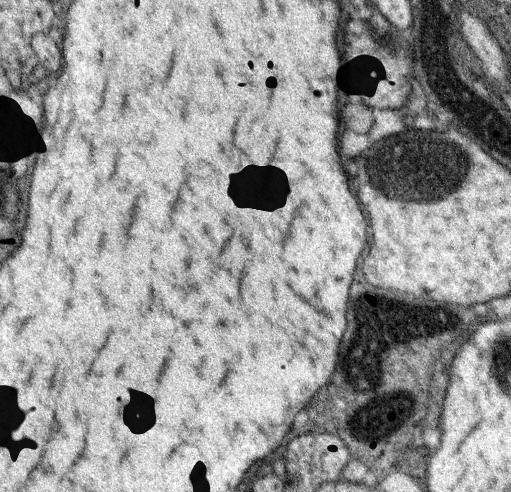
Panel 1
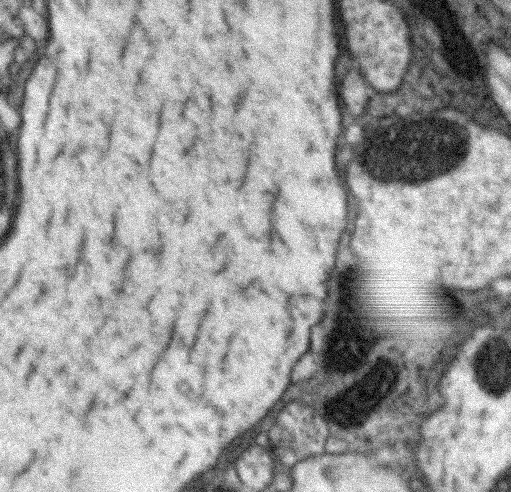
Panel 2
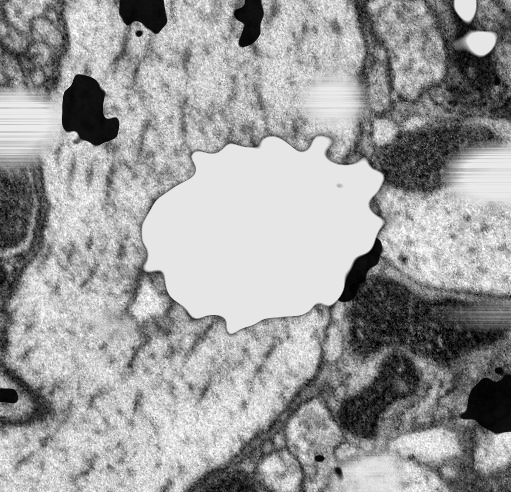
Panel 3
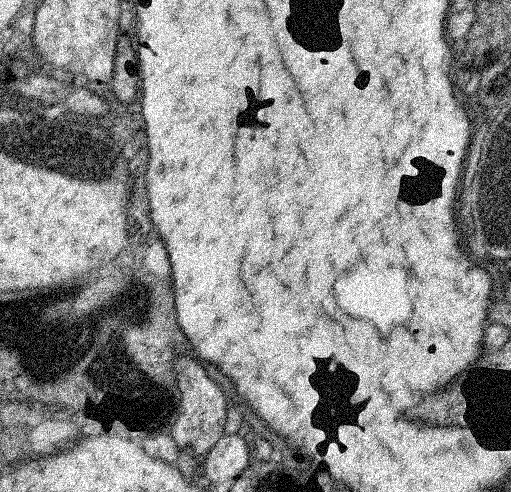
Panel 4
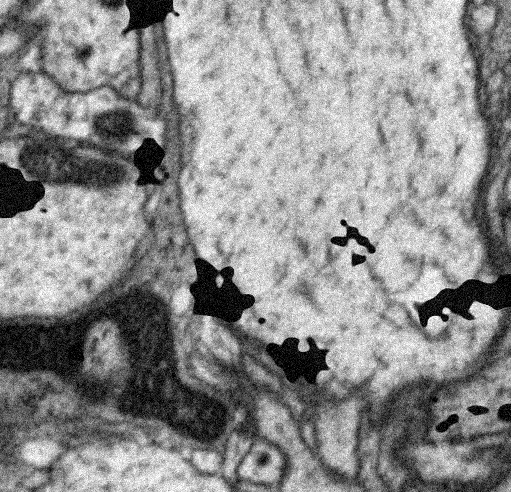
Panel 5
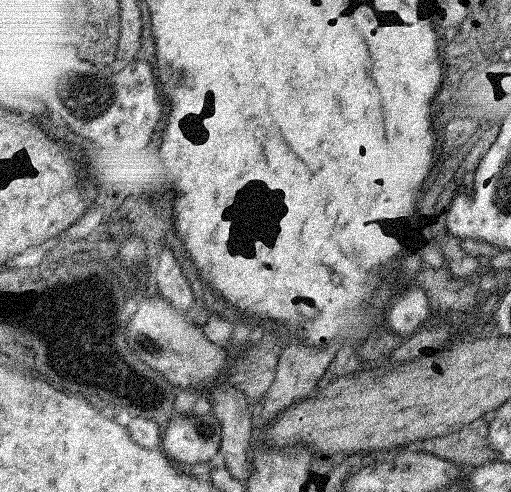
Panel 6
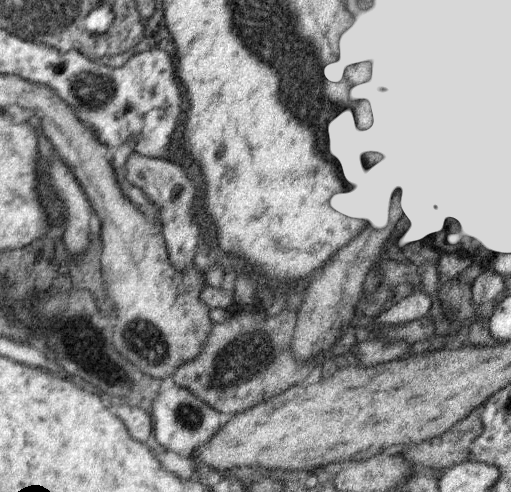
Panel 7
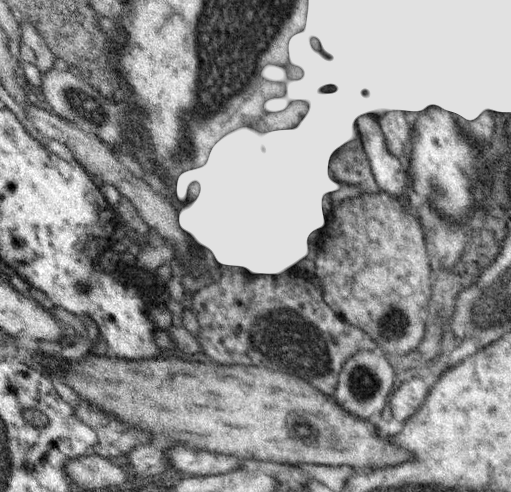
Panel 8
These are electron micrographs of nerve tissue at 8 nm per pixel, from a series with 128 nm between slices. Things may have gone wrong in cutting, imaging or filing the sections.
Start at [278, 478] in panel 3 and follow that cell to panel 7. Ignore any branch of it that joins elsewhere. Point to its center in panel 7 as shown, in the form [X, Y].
[181, 424]

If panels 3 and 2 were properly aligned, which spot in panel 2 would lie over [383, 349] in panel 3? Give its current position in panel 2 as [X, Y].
[366, 335]

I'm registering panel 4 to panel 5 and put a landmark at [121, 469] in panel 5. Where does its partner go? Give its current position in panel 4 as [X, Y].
[68, 444]

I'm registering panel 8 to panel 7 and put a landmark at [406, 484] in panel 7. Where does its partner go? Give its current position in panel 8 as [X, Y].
[134, 476]

